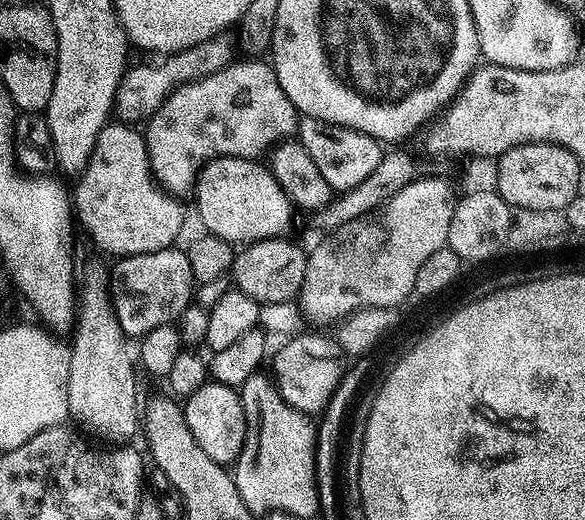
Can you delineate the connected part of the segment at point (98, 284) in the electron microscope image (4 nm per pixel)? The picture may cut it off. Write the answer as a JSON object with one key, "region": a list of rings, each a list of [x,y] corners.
{"region":[[[99,255],[90,256],[79,263],[78,266],[78,297],[77,297],[77,322],[74,326],[74,333],[72,338],[74,342],[71,341],[71,360],[70,360],[70,373],[67,379],[67,404],[69,417],[74,421],[76,420],[76,425],[87,437],[94,439],[95,441],[116,446],[119,444],[127,443],[136,432],[138,432],[140,426],[140,398],[136,396],[136,376],[134,370],[136,371],[136,366],[132,357],[130,358],[129,352],[126,350],[126,337],[124,331],[121,328],[121,324],[118,322],[117,312],[113,308],[112,302],[112,279],[111,279],[111,267],[106,263],[104,264],[100,259]]]}

